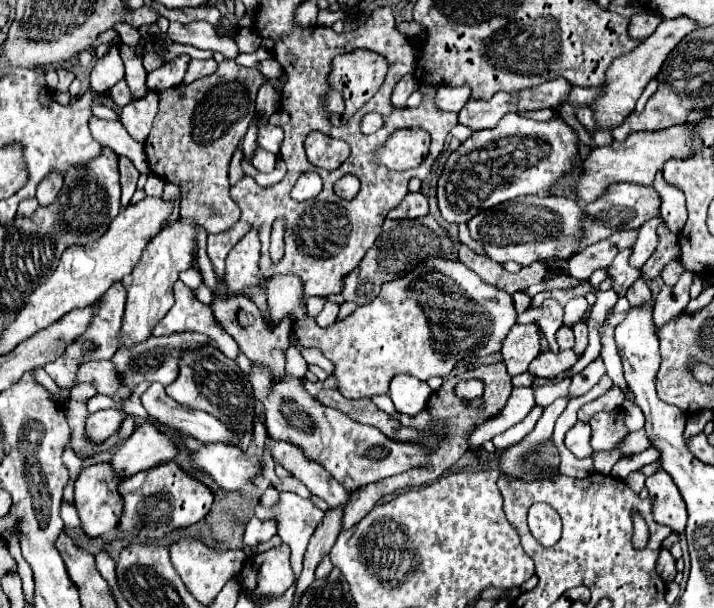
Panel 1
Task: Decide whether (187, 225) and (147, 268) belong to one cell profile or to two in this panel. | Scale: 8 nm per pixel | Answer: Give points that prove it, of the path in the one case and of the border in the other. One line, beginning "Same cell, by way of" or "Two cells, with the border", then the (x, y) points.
Same cell, by way of (162, 252)

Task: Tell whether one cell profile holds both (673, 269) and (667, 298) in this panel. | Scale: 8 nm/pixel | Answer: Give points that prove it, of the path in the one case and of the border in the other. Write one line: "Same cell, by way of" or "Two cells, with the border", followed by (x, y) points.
Two cells, with the border (665, 285), (674, 286), (679, 281), (681, 274), (683, 274), (683, 272), (686, 271)

